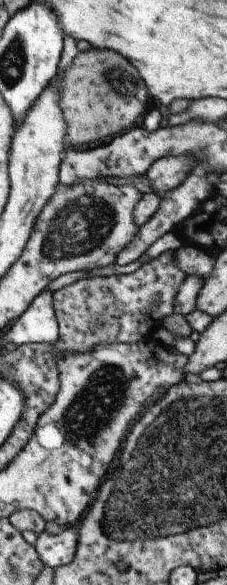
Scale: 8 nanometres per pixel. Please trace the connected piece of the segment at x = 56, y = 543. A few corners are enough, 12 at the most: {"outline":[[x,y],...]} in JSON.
{"outline":[[77,526],[58,535],[43,531],[35,548],[45,566],[67,565],[74,556]]}

